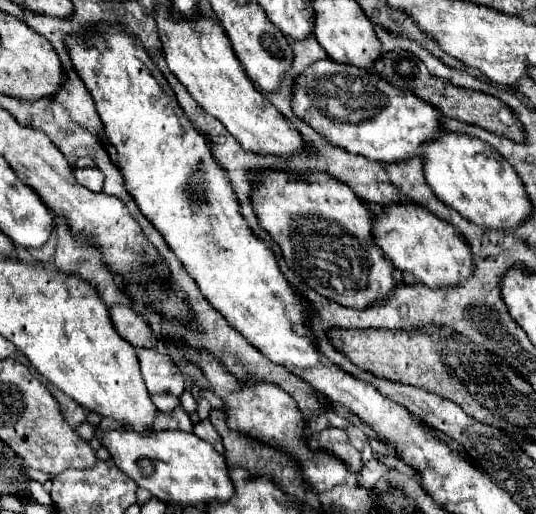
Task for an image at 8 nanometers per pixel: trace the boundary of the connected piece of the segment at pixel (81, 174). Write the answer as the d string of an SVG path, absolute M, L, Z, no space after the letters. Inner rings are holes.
M74 168L74 178L76 178L78 184L86 186L92 192L100 192L102 190L104 174L98 168Z

